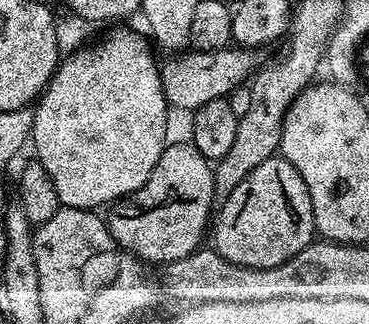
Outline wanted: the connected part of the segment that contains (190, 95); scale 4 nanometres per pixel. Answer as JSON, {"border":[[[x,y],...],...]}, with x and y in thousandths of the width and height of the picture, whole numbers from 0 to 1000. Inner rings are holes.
{"border":[[[659,145],[593,151],[577,164],[491,160],[463,179],[469,188],[434,201],[444,302],[469,340],[509,336],[507,343],[545,336],[593,299],[615,302],[686,235],[699,201],[694,170],[686,154]]]}

